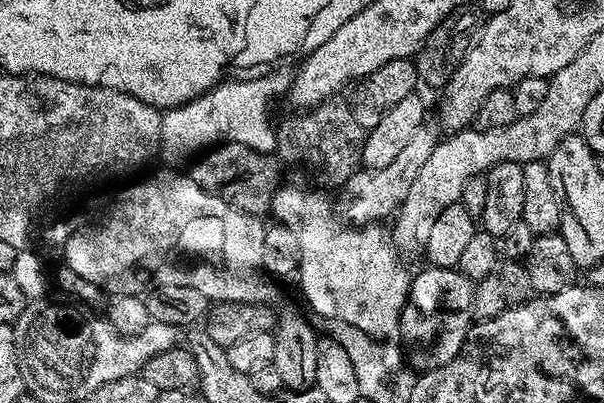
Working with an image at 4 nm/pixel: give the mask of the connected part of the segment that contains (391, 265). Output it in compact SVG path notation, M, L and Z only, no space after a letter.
M286 185L279 186L274 199L270 203L270 211L275 215L274 219L279 224L286 224L289 227L295 228L299 235L300 245L302 246L302 258L299 261L298 269L296 272L297 278L302 278L302 295L306 298L306 303L318 315L323 315L323 320L339 319L341 322L348 322L350 325L356 326L357 329L363 330L364 333L373 336L377 340L389 340L389 335L392 337L398 335L398 322L402 316L402 307L406 303L406 294L410 291L410 281L412 278L411 272L406 272L404 264L398 261L400 253L394 245L391 232L386 231L385 226L382 225L342 225L339 229L336 224L330 223L330 211L332 215L332 207L326 204L326 199L318 191L305 191L302 187L286 187Z

